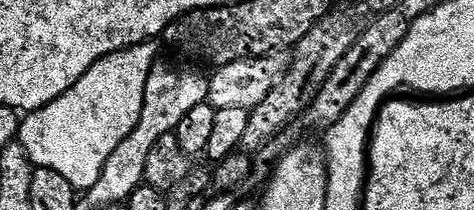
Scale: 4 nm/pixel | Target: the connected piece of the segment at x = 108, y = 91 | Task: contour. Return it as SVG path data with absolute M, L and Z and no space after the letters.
M144 40L120 52L103 56L70 90L54 102L29 112L19 121L18 143L26 150L36 168L58 170L77 190L87 190L98 182L106 158L138 126L146 94L146 78L157 63L156 40Z

